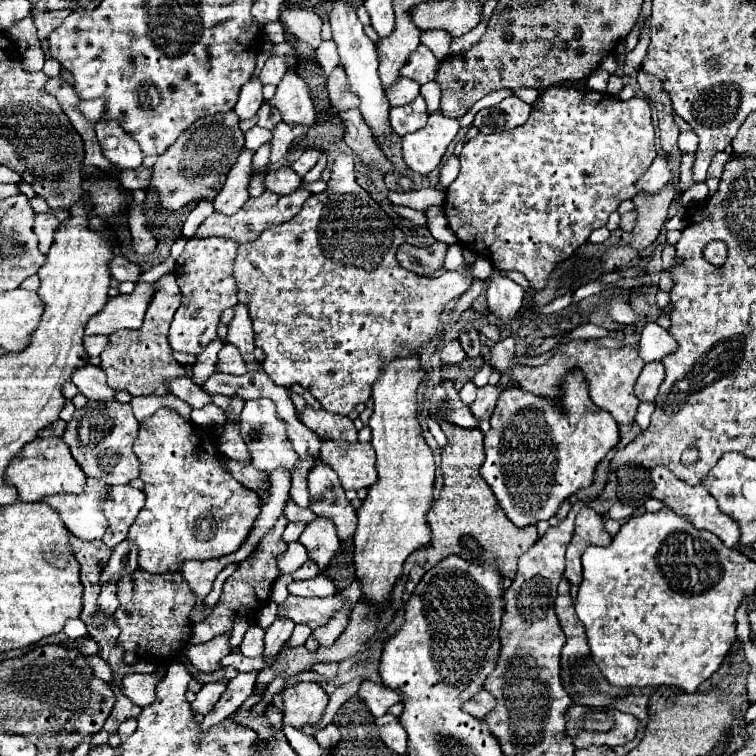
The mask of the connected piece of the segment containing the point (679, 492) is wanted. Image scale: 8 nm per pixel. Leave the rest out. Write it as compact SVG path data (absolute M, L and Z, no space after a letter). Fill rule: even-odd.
M656 467L652 471L652 483L654 483L654 489L652 489L652 497L660 499L666 507L670 507L676 515L688 519L696 529L706 529L706 531L712 531L714 535L720 537L720 541L724 541L726 547L734 547L740 539L740 529L736 525L734 519L730 519L728 515L720 513L720 509L716 507L716 501L712 499L712 495L702 487L702 485L688 485L680 479L676 479L672 475L672 471L668 471L666 467Z

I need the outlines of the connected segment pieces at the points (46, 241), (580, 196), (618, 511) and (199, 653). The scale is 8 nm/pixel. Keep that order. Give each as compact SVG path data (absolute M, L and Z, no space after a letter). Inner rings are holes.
M52 211L42 213L42 215L36 215L32 229L34 229L36 237L38 237L38 249L40 249L44 255L48 253L50 245L54 243L54 233L56 233L58 227L60 227L60 221L56 219L56 215L54 215Z
M550 87L540 95L544 107L532 109L528 123L510 133L478 133L460 153L460 175L446 189L444 215L458 241L478 255L488 255L502 271L520 271L534 289L546 285L558 261L568 259L590 233L604 227L620 201L636 195L634 183L656 157L650 105L642 97L620 101L596 91Z
M616 501L614 507L608 511L608 517L616 519L616 521L622 521L622 519L630 517L634 511L636 511L636 507L630 507L630 505L626 505L626 503L618 503L618 501Z
M230 633L220 635L220 637L214 637L212 641L202 643L202 645L190 645L188 651L186 651L186 657L190 659L190 663L200 673L212 675L212 673L216 673L216 671L222 669L220 667L222 657L226 657L232 651L230 649L230 643L228 643L228 637L230 637Z

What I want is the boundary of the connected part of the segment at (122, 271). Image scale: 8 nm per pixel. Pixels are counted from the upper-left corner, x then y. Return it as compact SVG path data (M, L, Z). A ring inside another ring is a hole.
M114 257L108 263L108 269L110 269L110 275L118 281L136 281L138 275L142 273L142 269L136 263L130 263L124 257Z

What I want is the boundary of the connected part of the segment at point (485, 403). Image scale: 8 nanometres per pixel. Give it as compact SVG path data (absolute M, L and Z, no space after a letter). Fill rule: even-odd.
M486 385L486 387L478 389L480 397L476 397L476 401L474 401L472 407L470 407L472 415L474 415L478 421L480 421L480 419L490 419L492 411L494 411L494 407L496 407L496 399L498 399L498 395L500 395L502 391L500 387L492 385Z

